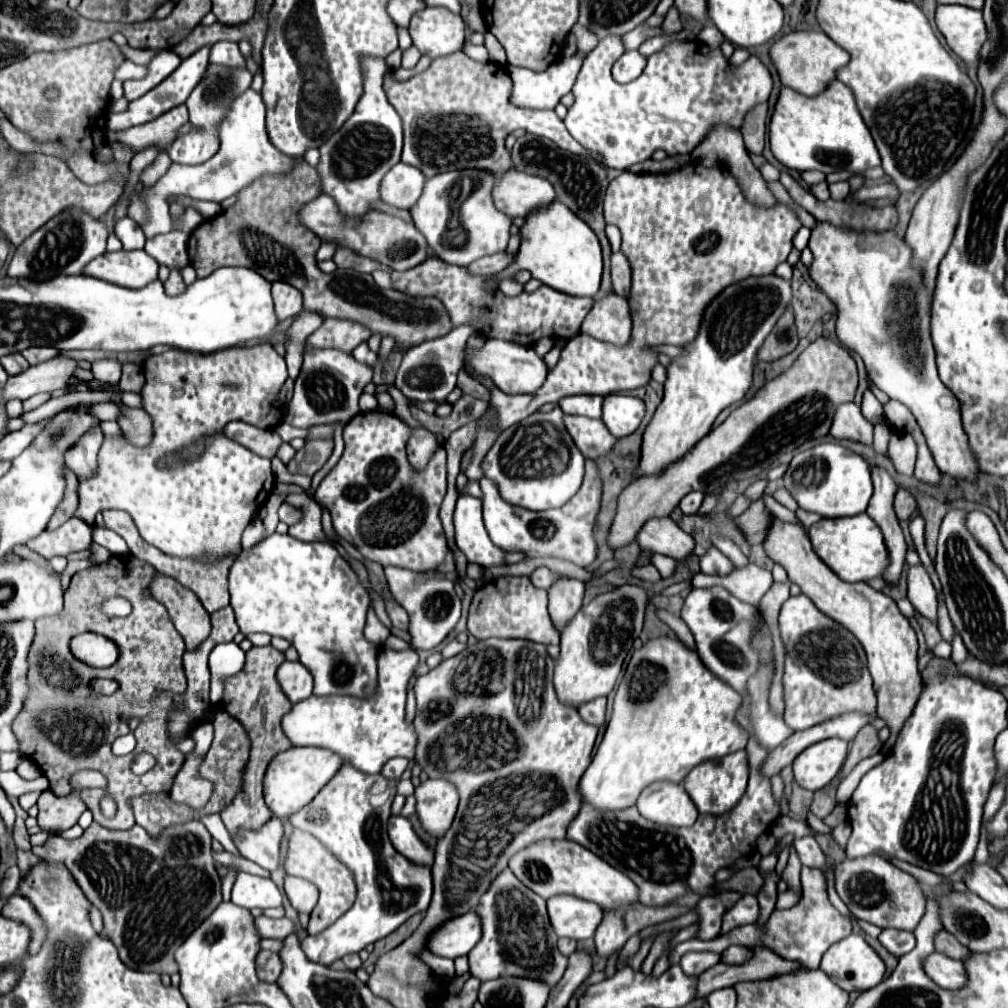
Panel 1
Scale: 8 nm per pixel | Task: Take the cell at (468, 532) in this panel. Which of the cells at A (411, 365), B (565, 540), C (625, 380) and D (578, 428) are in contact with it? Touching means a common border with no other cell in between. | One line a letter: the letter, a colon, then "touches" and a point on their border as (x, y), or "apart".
A: apart
B: touches (487, 530)
C: touches (453, 532)
D: apart

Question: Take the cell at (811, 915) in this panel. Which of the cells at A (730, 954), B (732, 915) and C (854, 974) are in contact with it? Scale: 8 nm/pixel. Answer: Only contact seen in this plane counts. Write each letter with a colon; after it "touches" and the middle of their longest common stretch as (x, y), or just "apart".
A: touches (736, 944)
B: touches (737, 926)
C: touches (829, 947)

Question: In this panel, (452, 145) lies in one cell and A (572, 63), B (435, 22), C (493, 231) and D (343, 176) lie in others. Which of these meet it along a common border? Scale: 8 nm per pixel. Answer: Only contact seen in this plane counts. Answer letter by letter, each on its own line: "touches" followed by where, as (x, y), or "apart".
A: touches (516, 105)
B: touches (447, 54)
C: touches (463, 170)
D: touches (395, 111)

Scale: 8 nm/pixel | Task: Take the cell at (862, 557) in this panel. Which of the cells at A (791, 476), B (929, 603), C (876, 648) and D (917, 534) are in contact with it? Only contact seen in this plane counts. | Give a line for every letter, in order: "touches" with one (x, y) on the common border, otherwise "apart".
A: touches (842, 516)
B: apart
C: touches (827, 565)
D: apart

